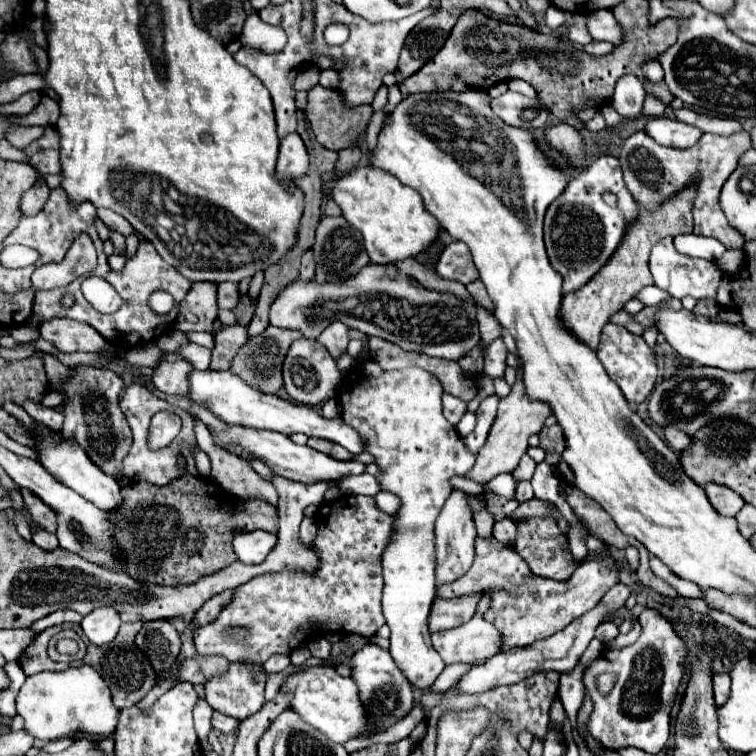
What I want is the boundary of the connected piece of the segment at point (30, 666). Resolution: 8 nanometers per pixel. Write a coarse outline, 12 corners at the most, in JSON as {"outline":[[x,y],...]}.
{"outline":[[74,623],[48,627],[24,649],[18,665],[26,675],[40,671],[66,671],[72,663],[56,663],[46,653],[50,637]]}

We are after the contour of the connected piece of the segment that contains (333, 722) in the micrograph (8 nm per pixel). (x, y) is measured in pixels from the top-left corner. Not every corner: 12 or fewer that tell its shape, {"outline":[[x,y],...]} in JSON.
{"outline":[[328,665],[286,675],[290,711],[334,743],[366,731],[356,683]]}

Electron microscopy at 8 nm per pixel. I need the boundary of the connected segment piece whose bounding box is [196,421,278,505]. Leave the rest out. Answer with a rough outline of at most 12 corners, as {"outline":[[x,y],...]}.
{"outline":[[196,421],[198,447],[210,457],[210,479],[236,499],[278,505],[278,493],[248,461],[216,447]]}

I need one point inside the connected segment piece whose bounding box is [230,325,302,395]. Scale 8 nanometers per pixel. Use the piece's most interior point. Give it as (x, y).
(259, 362)

